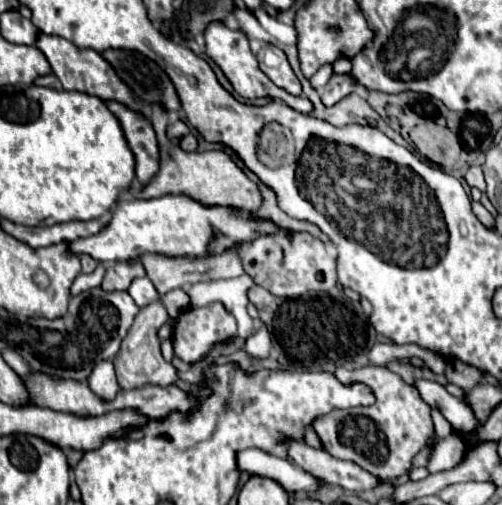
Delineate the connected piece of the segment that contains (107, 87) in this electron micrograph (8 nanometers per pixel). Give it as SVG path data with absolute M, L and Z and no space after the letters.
M40 33L36 47L44 53L44 57L48 59L52 71L58 75L58 79L60 79L64 89L96 95L100 99L116 99L116 101L128 105L130 109L140 111L140 103L134 99L130 89L118 79L118 75L112 71L112 67L96 51L92 51L92 49L78 49L74 43L70 43L66 39L50 37L50 35L44 35L44 33Z

